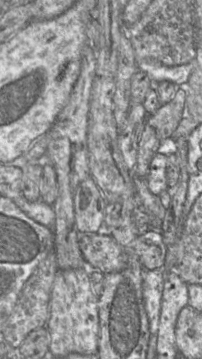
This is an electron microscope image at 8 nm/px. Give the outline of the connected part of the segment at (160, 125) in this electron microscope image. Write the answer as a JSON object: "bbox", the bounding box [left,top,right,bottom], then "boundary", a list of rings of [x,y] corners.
{"bbox":[146,87,186,141],"boundary":[[[179,87],[173,98],[161,105],[154,113],[149,114],[146,123],[155,129],[158,138],[169,141],[184,116],[186,101],[185,87]]]}

